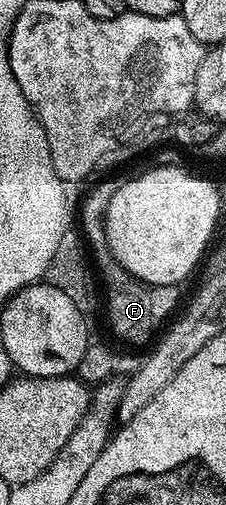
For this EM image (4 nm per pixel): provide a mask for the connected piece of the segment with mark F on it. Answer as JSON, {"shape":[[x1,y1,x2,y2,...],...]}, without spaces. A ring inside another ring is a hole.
{"shape":[[116,179,101,180,86,194,85,201,81,204,81,232,85,235,83,244,91,257,92,267,94,269,97,267,97,272,105,283,103,308,105,306,109,311,109,324,113,327,114,334,129,344,147,343,148,345,154,339,153,331,161,323,164,325,178,311,182,303,180,292,182,289,175,284,142,284,113,257,109,243,105,240,105,215,111,198,115,198,117,185],[177,303,179,303,178,308]]}

